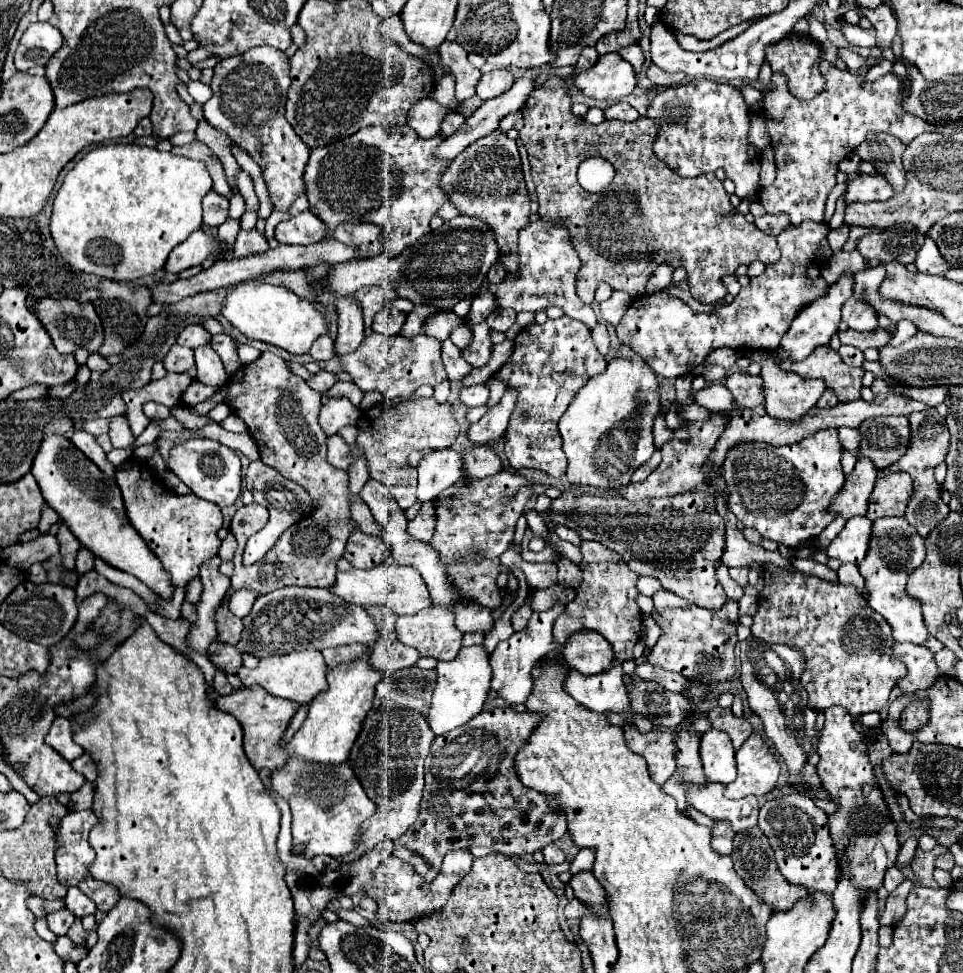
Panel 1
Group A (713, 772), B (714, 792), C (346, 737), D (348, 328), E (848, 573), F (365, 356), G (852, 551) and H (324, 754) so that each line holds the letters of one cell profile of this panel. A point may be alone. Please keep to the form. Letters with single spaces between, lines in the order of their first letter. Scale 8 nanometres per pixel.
A
B
C H
D
E
F
G

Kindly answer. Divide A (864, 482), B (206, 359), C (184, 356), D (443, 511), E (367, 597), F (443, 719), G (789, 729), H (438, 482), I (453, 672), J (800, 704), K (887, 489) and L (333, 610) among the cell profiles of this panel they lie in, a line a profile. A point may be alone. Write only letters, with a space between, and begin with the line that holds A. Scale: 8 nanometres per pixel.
A
B
C
D
E
F I
G J
H
K
L

